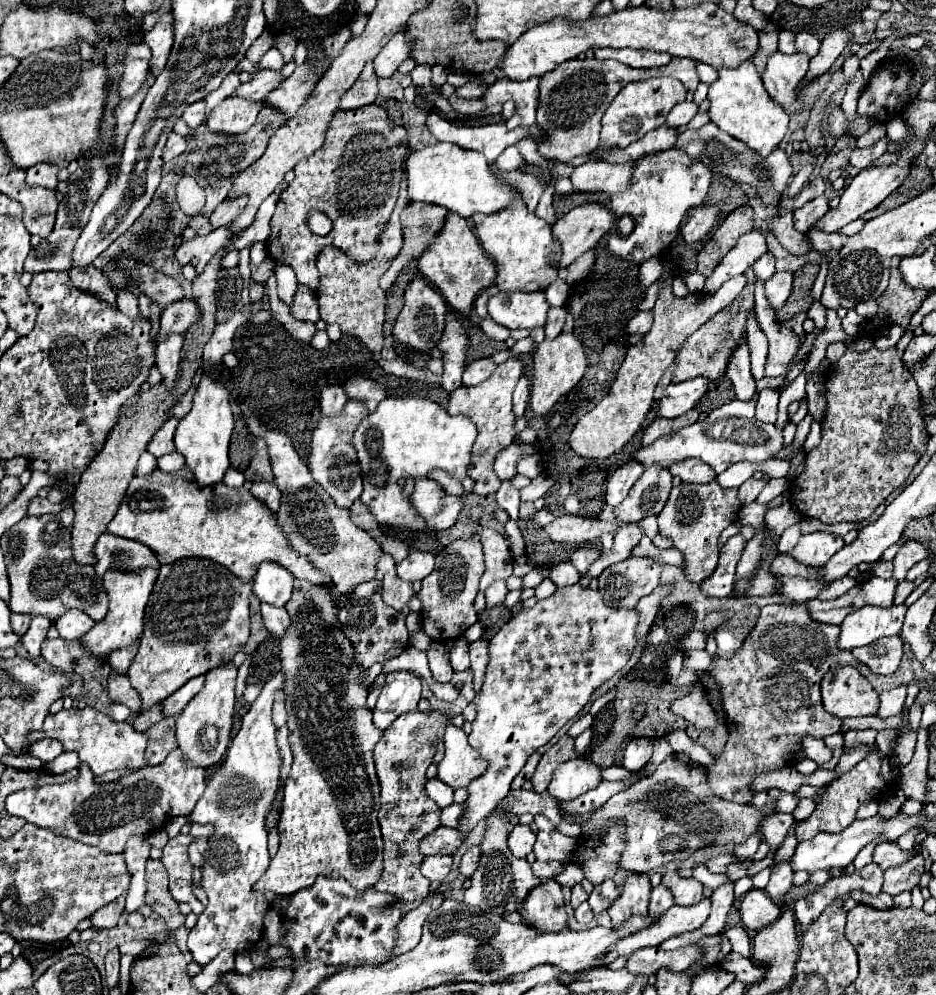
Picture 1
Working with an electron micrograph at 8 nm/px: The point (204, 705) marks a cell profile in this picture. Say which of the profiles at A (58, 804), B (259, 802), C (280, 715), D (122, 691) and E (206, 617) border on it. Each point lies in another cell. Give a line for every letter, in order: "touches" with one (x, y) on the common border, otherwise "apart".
A: touches (189, 761)
B: touches (227, 747)
C: apart
D: apart
E: touches (217, 665)

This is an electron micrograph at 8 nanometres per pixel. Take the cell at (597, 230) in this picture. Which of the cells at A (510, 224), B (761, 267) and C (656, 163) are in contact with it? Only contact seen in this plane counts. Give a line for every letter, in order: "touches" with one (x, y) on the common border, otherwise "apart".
A: touches (559, 246)
B: apart
C: touches (611, 211)

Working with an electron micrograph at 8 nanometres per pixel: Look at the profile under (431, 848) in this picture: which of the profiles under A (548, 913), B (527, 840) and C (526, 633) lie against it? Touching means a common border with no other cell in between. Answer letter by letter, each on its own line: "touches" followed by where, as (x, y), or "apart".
A: apart
B: apart
C: touches (461, 831)

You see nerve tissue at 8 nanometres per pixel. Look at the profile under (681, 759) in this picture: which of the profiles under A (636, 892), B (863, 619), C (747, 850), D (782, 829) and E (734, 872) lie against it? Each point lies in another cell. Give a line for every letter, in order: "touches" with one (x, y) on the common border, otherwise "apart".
A: touches (638, 872)
B: apart
C: touches (747, 839)
D: touches (765, 819)
E: apart

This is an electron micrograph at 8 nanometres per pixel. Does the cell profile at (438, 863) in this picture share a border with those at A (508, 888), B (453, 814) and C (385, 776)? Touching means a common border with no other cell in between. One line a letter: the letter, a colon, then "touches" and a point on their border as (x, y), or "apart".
A: apart
B: apart
C: touches (421, 871)

